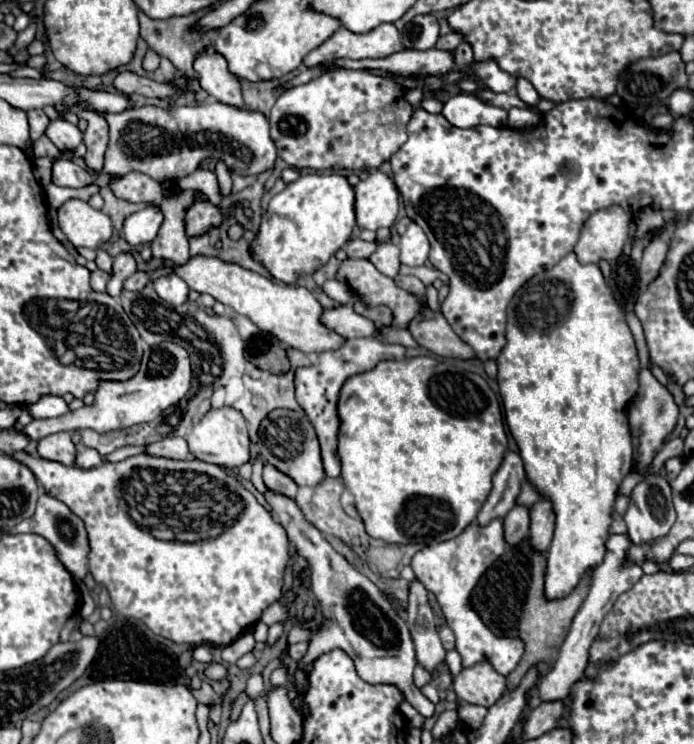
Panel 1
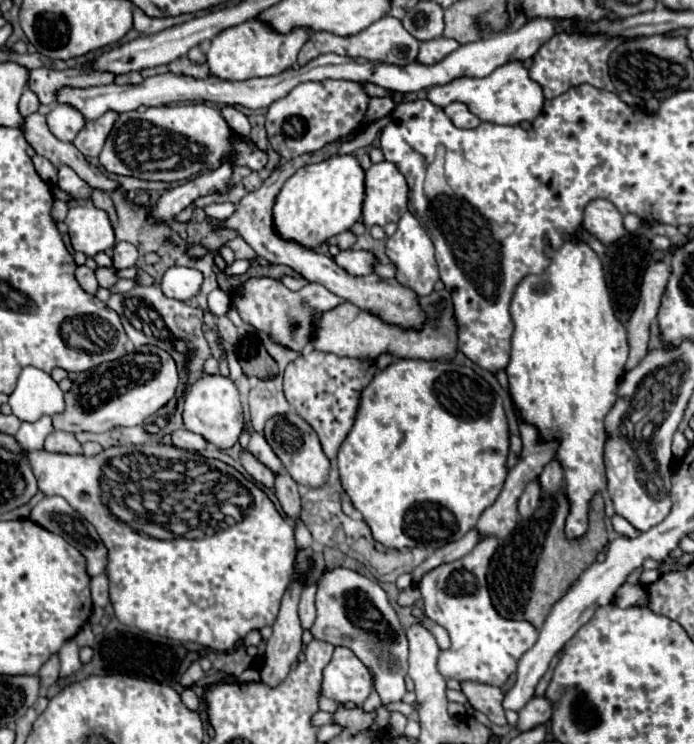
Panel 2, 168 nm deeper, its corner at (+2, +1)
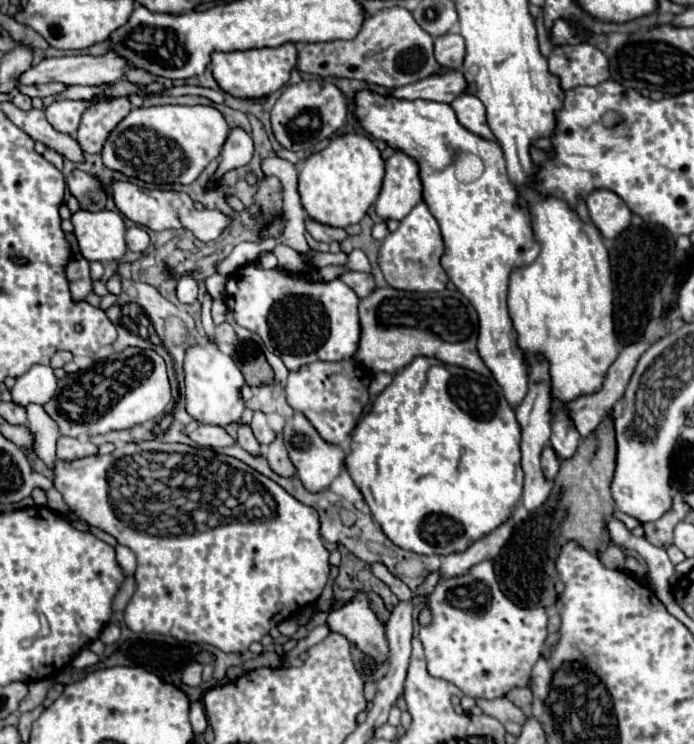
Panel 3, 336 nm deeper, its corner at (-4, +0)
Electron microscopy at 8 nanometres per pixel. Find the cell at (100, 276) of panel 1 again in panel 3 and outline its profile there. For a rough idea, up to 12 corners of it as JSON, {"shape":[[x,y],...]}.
{"shape":[[70,258],[64,274],[74,302],[92,292],[90,262]]}

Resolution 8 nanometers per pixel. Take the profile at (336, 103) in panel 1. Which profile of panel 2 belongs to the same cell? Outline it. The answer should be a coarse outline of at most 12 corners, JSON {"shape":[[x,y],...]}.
{"shape":[[308,81],[274,101],[266,133],[286,161],[362,133],[356,81]]}

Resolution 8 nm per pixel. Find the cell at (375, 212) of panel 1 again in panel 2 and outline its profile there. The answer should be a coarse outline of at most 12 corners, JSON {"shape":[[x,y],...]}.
{"shape":[[388,161],[366,171],[362,221],[384,227],[408,211],[404,175]]}

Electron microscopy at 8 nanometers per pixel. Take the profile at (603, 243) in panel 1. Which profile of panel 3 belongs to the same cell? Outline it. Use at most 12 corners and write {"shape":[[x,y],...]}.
{"shape":[[612,190],[586,196],[592,222],[604,238],[630,226],[630,208]]}

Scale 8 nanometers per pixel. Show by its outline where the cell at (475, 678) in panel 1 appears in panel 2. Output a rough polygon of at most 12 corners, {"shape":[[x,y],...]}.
{"shape":[[462,683],[468,703],[490,723],[506,725],[502,697],[494,685]]}

